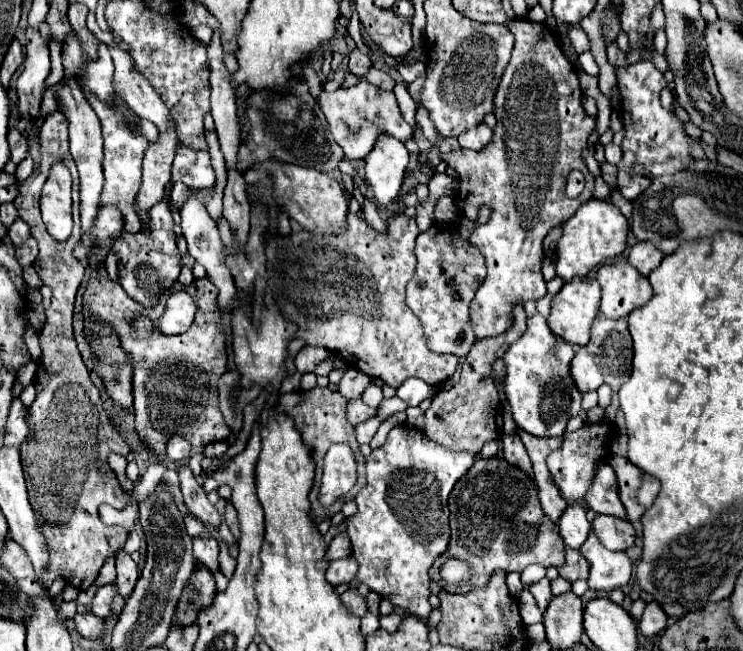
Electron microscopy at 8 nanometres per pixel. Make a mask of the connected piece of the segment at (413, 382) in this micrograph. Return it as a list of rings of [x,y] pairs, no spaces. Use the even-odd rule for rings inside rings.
[[[408,378],[397,389],[396,395],[407,403],[409,407],[419,406],[422,400],[434,396],[434,388],[418,378]],[[400,390],[406,390],[406,396],[400,396]]]

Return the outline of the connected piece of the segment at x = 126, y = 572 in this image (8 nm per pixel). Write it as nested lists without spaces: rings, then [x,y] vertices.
[[[120,552],[116,558],[116,586],[118,586],[118,592],[124,600],[132,594],[136,580],[138,580],[136,562],[130,558],[130,554]]]

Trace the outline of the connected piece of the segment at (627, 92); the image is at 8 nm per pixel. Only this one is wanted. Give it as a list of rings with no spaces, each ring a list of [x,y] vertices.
[[[640,60],[638,64],[632,64],[628,68],[618,68],[618,88],[622,94],[622,122],[624,122],[624,158],[618,164],[618,190],[624,198],[634,200],[640,192],[648,188],[648,178],[640,174],[634,166],[642,164],[650,174],[676,174],[688,166],[692,156],[688,154],[688,144],[692,138],[688,138],[682,130],[682,120],[674,114],[662,108],[660,104],[660,92],[666,88],[664,76],[648,62]]]

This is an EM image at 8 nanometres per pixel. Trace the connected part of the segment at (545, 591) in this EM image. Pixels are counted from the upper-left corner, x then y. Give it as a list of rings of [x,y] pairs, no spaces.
[[[542,578],[540,582],[536,582],[536,584],[530,586],[530,592],[534,594],[540,612],[544,612],[544,610],[548,608],[550,598],[552,598],[552,592],[550,592],[550,580],[548,580],[548,578]]]

